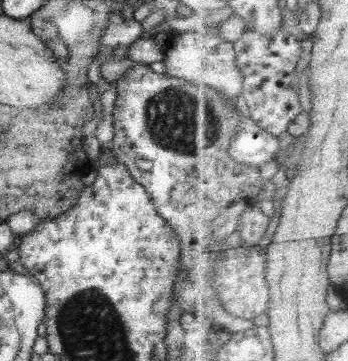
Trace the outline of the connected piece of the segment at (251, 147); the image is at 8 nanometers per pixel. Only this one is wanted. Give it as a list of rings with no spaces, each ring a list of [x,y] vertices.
[[[247,115],[241,122],[241,131],[232,138],[230,151],[239,162],[258,168],[276,160],[279,148],[281,140]]]

